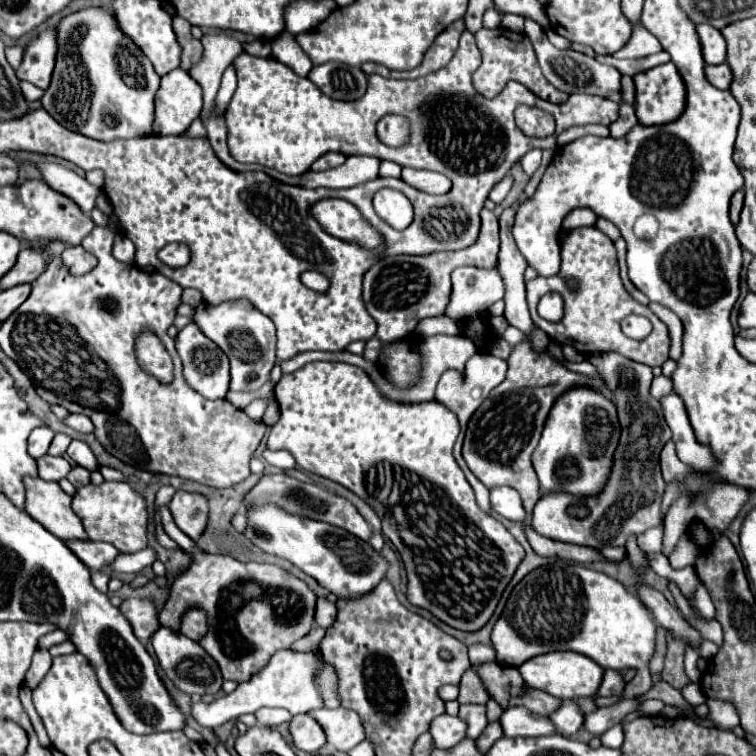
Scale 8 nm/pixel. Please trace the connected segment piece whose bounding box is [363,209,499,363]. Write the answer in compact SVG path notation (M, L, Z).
M483 209L481 211L481 233L477 243L473 243L467 249L461 251L443 251L443 253L431 253L431 255L389 255L381 257L369 273L365 273L363 281L363 301L369 311L369 315L377 321L377 335L373 341L367 341L363 357L373 363L379 357L381 345L391 343L393 339L407 337L415 331L417 323L427 317L439 317L445 315L451 287L449 287L449 275L459 265L477 265L477 267L495 267L497 263L497 251L499 251L499 223L493 211Z

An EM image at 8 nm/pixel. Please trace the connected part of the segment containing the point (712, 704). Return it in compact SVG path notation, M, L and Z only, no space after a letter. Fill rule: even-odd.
M707 699L709 705L709 719L719 727L719 729L733 729L739 725L739 715L733 703L729 701L719 701L719 699Z

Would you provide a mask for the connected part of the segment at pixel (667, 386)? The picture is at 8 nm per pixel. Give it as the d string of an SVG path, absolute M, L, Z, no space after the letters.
M659 375L653 379L653 385L651 385L651 395L655 399L661 399L661 395L667 395L669 391L673 391L673 385L671 385L671 379L665 377L665 375Z

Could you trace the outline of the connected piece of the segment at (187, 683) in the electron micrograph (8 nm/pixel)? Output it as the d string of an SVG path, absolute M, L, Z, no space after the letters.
M161 627L153 637L151 637L151 645L153 645L153 651L157 655L157 661L161 665L161 669L167 673L167 677L185 693L189 695L205 695L205 693L217 693L221 691L221 683L223 683L223 677L221 677L221 671L219 671L219 665L215 663L215 659L211 659L209 653L203 651L203 647L197 643L197 641L191 641L189 637L169 629L169 627Z

